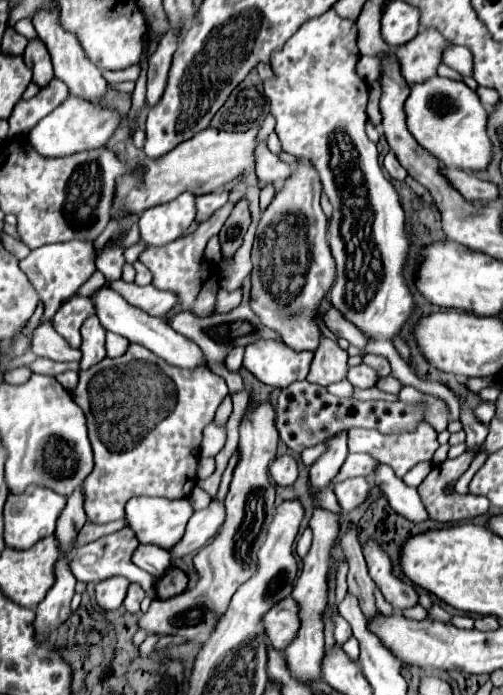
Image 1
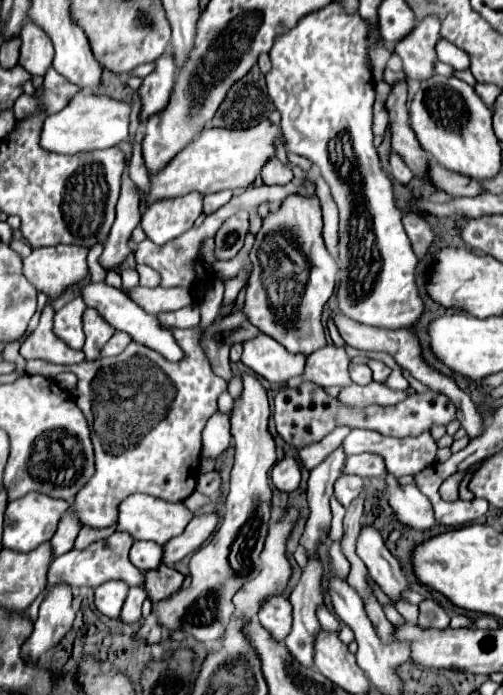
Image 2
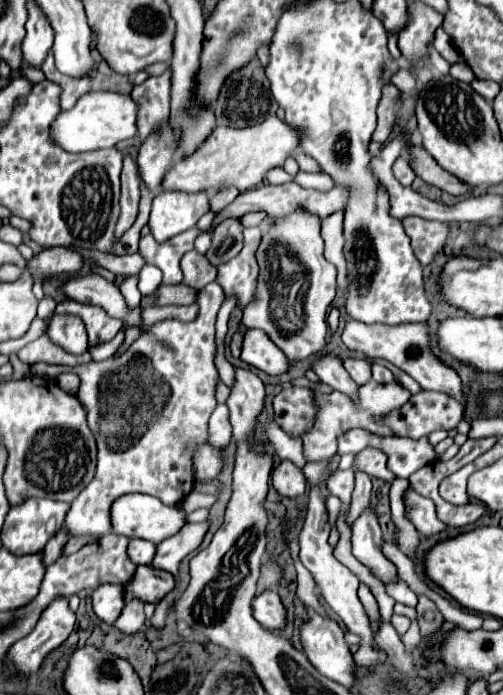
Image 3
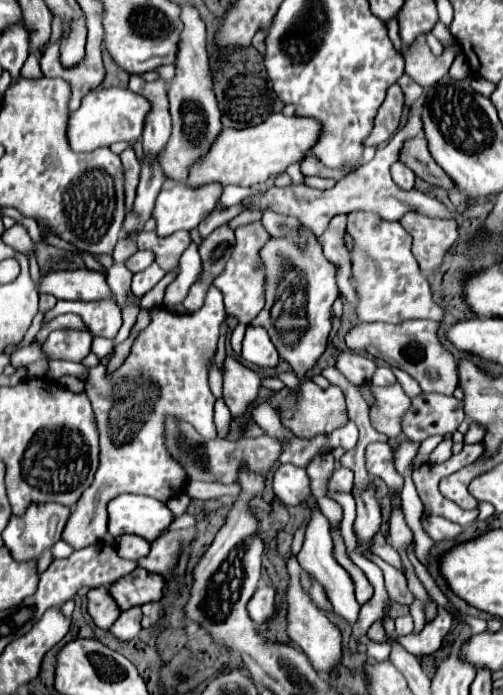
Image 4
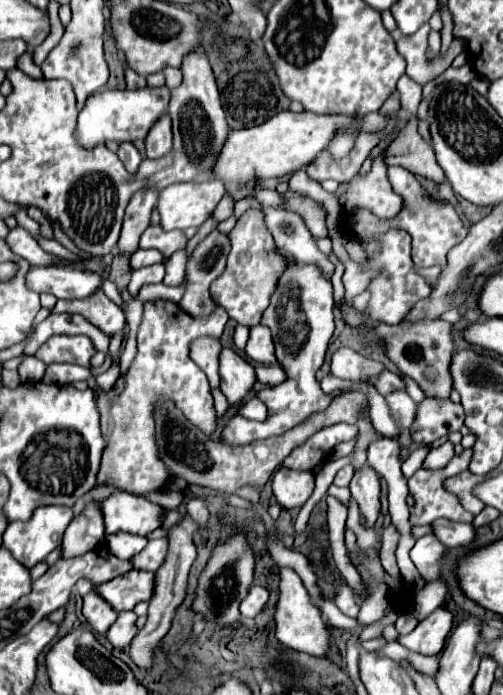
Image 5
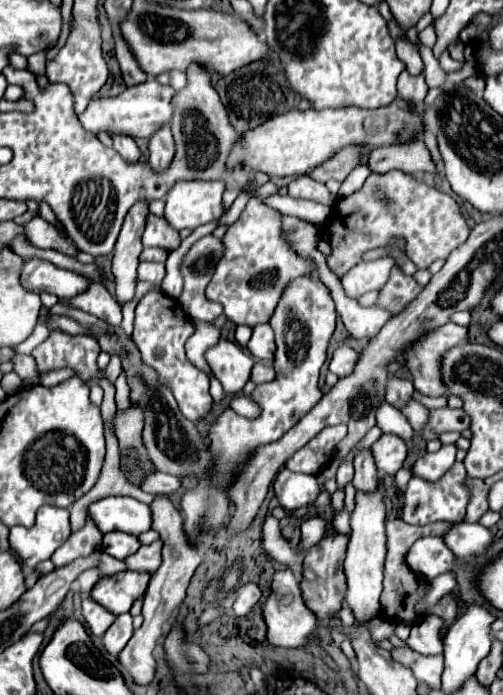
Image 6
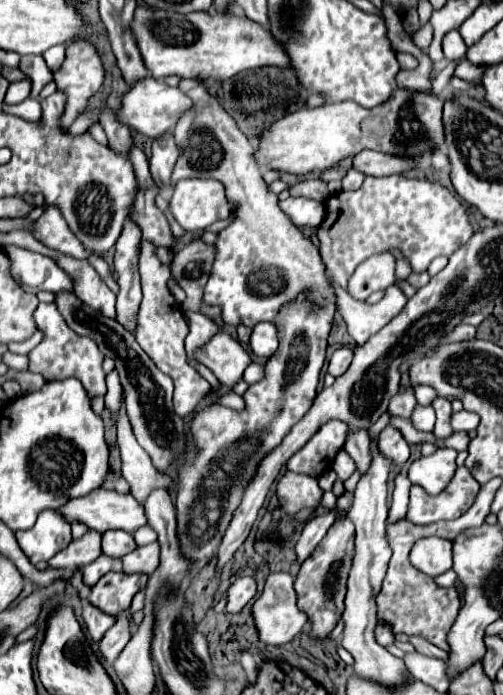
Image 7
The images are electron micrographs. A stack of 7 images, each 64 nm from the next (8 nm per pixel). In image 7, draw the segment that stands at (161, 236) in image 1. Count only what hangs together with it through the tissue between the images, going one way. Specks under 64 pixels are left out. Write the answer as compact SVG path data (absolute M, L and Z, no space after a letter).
M190 178L174 186L170 212L184 230L194 232L198 228L208 228L216 220L228 218L230 204L218 180Z

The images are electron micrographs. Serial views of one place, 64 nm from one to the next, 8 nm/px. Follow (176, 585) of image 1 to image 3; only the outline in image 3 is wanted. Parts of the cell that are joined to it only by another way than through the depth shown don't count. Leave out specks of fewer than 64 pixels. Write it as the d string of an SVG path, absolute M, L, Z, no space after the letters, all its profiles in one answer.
M138 566L134 580L128 584L126 600L136 594L142 596L142 602L158 604L168 592L174 590L174 586L176 586L176 578L170 572L150 566Z

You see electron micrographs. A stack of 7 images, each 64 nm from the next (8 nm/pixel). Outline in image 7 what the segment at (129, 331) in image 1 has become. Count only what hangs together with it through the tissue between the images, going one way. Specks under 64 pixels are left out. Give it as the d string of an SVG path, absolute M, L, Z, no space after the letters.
M6 246L6 254L12 260L12 276L28 292L72 292L74 280L52 258L22 250L18 246Z

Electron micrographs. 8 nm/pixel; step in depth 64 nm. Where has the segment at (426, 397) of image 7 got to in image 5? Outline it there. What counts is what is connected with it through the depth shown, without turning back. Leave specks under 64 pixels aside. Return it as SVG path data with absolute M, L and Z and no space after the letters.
M418 320L418 322L402 322L396 326L376 324L366 330L366 338L376 342L378 338L386 346L388 358L396 364L396 368L414 378L426 396L448 398L452 392L452 374L450 374L450 358L454 354L452 348L452 326L442 320Z

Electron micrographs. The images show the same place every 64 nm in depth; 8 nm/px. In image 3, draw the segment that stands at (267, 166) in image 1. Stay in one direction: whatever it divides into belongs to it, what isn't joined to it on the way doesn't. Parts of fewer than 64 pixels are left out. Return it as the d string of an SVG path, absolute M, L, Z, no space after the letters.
M272 168L266 172L266 182L270 184L284 184L284 182L290 182L292 176L284 172L284 168Z

